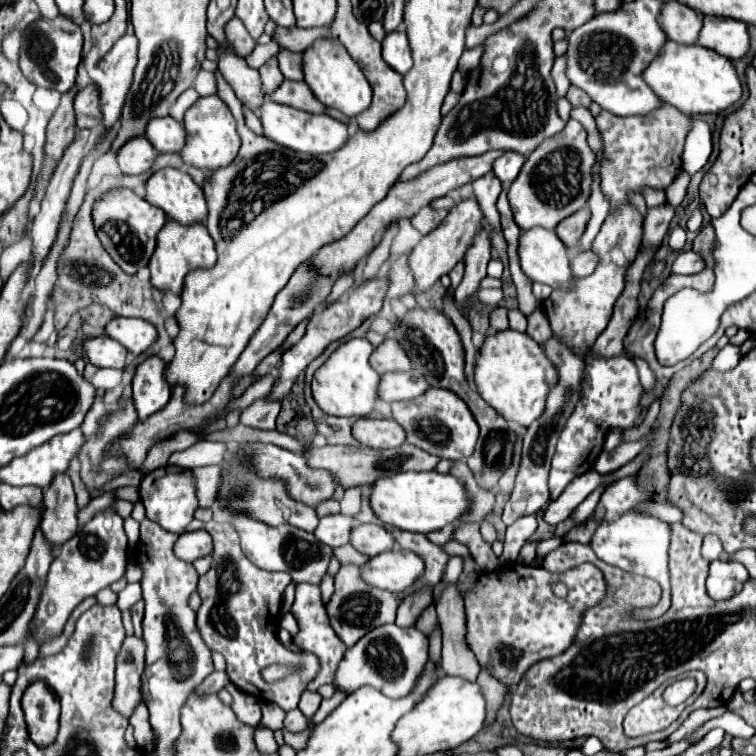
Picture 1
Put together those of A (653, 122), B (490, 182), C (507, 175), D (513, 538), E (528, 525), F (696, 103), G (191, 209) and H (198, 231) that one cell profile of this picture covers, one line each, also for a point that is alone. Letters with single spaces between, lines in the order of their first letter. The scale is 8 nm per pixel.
A
B
C
D E
F
G
H

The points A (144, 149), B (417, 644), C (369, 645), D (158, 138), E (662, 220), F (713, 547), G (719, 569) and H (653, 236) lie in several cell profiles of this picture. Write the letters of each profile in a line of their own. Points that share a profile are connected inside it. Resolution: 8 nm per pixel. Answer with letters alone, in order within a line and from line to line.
A
B C
D
E H
F
G

